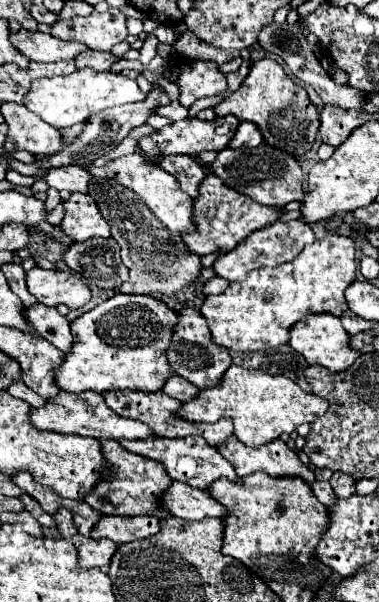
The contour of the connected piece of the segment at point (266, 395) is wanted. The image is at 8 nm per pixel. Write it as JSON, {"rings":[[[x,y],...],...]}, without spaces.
{"rings":[[[231,365],[221,381],[215,387],[201,389],[191,401],[185,401],[177,411],[177,417],[187,421],[217,421],[221,417],[233,419],[233,433],[243,445],[259,447],[281,433],[295,431],[301,423],[311,423],[315,417],[325,413],[327,401],[301,391],[301,387],[287,377],[273,377],[259,369],[245,369],[239,365]]]}

